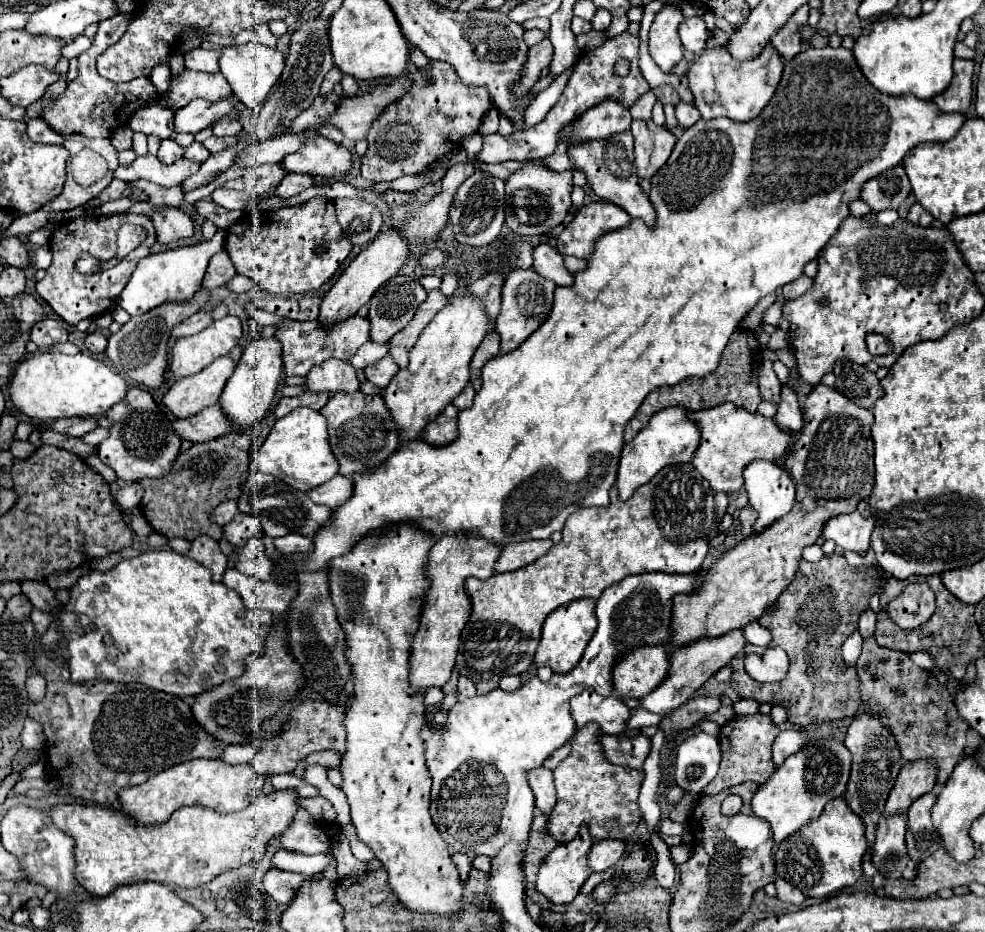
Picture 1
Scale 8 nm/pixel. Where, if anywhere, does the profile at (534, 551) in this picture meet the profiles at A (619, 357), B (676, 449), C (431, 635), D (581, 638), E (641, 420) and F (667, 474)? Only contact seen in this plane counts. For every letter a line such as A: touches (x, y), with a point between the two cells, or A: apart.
A: touches (524, 541)
B: apart
C: touches (495, 561)
D: apart
E: apart
F: touches (526, 565)

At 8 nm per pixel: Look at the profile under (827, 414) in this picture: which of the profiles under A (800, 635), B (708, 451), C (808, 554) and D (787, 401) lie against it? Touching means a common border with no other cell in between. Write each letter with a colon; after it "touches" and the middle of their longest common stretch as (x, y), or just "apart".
A: touches (790, 581)
B: touches (788, 448)
C: touches (803, 549)
D: touches (803, 421)

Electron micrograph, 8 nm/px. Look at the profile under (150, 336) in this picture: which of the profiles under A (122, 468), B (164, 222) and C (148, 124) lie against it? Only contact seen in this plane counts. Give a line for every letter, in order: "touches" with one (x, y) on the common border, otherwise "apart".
A: touches (140, 385)
B: apart
C: apart

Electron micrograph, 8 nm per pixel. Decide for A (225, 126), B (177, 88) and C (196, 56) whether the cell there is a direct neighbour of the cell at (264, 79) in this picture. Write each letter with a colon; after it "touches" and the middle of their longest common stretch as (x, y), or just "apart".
A: apart
B: touches (227, 82)
C: touches (219, 60)

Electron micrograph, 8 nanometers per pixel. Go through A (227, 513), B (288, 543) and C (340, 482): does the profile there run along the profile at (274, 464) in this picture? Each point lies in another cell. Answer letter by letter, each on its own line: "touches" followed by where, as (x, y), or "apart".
A: apart
B: apart
C: touches (322, 483)

